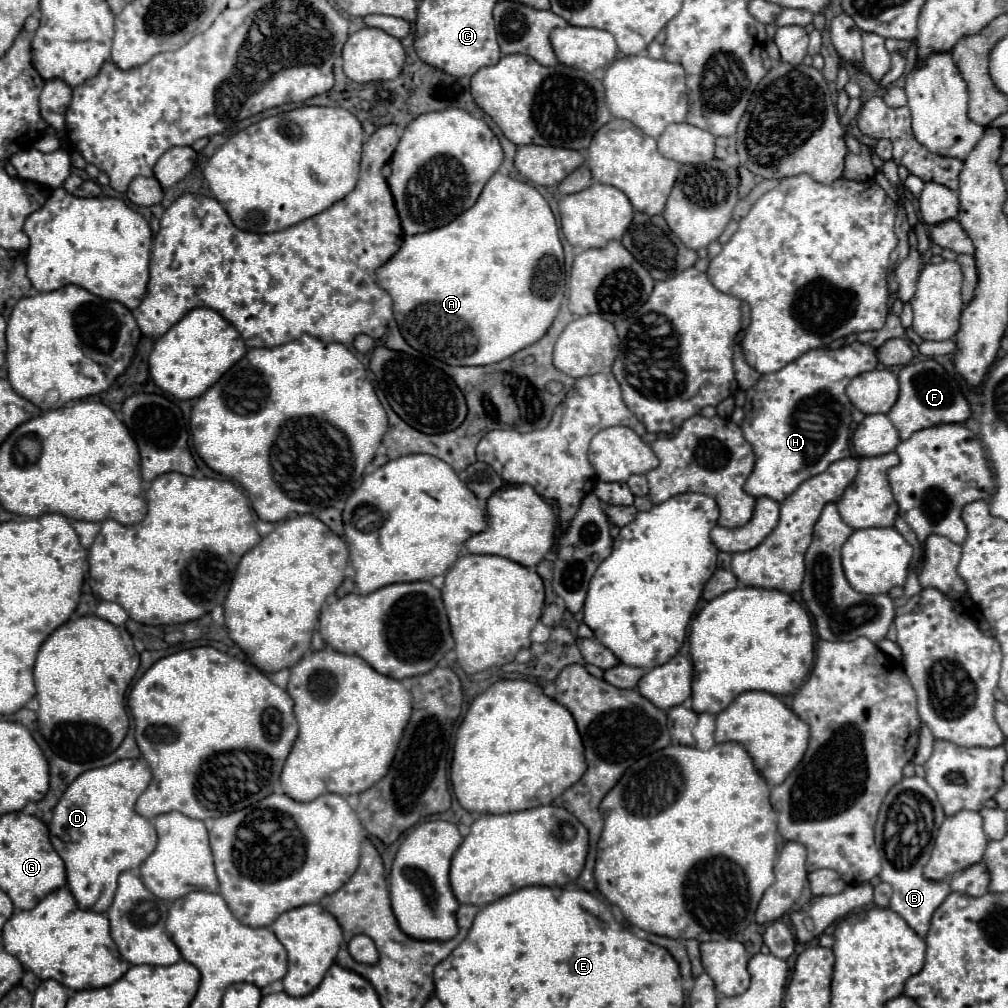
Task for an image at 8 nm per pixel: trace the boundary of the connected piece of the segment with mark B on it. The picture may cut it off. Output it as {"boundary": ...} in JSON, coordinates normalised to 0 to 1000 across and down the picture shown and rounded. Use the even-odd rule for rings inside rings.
{"boundary":[[[908,769],[908,771],[894,773],[894,777],[890,777],[880,787],[880,791],[878,791],[876,799],[874,799],[874,805],[872,805],[870,818],[868,818],[868,836],[872,840],[874,856],[876,856],[876,862],[874,862],[872,870],[874,870],[874,874],[878,874],[878,876],[882,876],[886,880],[882,902],[892,906],[902,916],[902,920],[916,932],[918,932],[918,924],[922,924],[922,912],[926,910],[926,904],[943,886],[939,874],[920,874],[916,870],[916,860],[920,858],[922,848],[924,848],[924,836],[926,836],[926,832],[928,832],[928,828],[930,828],[936,814],[938,814],[938,807],[936,807],[932,795],[930,795],[928,785],[920,779],[918,773]],[[888,795],[892,795],[896,799],[902,799],[908,805],[908,809],[910,809],[908,826],[906,828],[896,828],[894,826],[894,828],[888,828],[886,832],[878,832],[876,820],[880,816],[880,809],[882,809]]]}

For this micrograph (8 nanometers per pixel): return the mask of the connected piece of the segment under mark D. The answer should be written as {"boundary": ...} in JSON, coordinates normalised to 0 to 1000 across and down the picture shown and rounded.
{"boundary":[[[120,753],[106,761],[80,767],[59,793],[53,805],[53,813],[49,816],[49,824],[53,830],[53,840],[66,860],[66,880],[80,900],[90,902],[98,894],[106,874],[117,872],[120,864],[130,864],[138,860],[152,846],[156,838],[156,822],[154,822],[156,811],[144,813],[134,807],[134,795],[146,783],[148,775],[150,765],[146,757],[142,757],[140,753]]]}

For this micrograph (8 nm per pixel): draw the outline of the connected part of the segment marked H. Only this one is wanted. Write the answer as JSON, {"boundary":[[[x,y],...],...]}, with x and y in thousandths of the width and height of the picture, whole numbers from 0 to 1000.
{"boundary":[[[848,338],[844,342],[836,342],[834,346],[803,346],[789,358],[781,360],[777,366],[769,370],[755,372],[753,378],[741,386],[739,398],[739,418],[735,422],[739,436],[745,439],[749,447],[749,465],[739,477],[739,487],[747,493],[765,493],[775,499],[783,493],[799,475],[816,469],[826,457],[842,453],[842,422],[844,422],[844,400],[838,392],[838,384],[846,374],[858,368],[866,368],[870,364],[870,346]]]}

